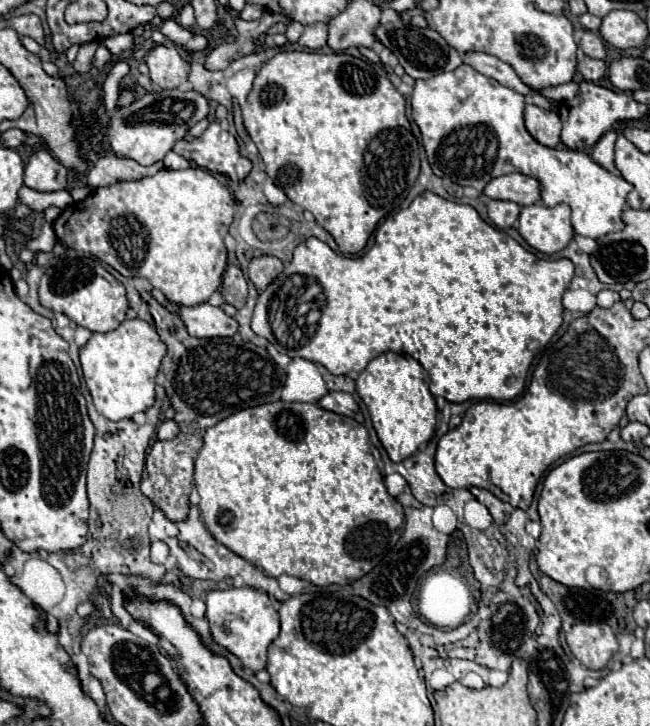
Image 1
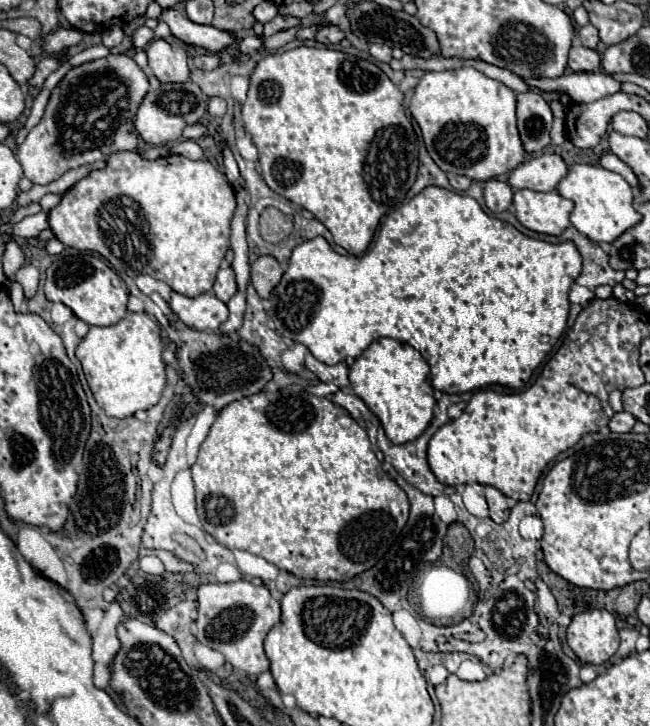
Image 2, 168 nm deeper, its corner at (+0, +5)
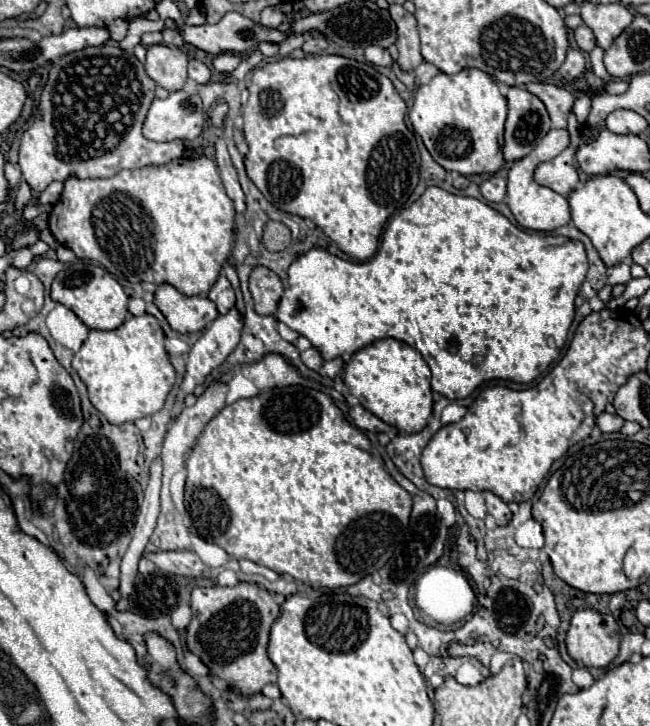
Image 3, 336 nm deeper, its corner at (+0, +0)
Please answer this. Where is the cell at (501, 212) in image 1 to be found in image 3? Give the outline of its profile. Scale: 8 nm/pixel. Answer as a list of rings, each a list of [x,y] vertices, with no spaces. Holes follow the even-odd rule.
[[[499,174],[487,178],[487,180],[481,184],[481,194],[483,194],[489,202],[493,202],[493,204],[503,202],[503,198],[505,198],[505,194],[507,194],[507,180],[505,180],[503,176],[499,176]]]

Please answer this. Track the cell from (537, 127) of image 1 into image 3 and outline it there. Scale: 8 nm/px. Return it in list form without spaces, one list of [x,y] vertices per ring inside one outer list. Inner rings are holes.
[[[521,86],[507,92],[509,116],[505,122],[505,160],[521,160],[527,156],[551,130],[551,120],[545,104]]]

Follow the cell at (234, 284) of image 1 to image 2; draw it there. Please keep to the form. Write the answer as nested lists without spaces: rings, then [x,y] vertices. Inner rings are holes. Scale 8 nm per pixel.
[[[231,267],[227,269],[219,269],[217,273],[217,281],[213,285],[215,297],[219,297],[223,303],[227,303],[235,293],[237,293],[237,283],[235,283],[235,273]]]

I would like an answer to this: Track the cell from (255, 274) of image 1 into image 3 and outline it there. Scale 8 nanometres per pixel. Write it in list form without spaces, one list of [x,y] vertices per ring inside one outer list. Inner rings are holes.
[[[255,266],[249,276],[249,290],[255,300],[257,314],[275,314],[279,298],[283,296],[283,284],[273,270],[265,266]]]

